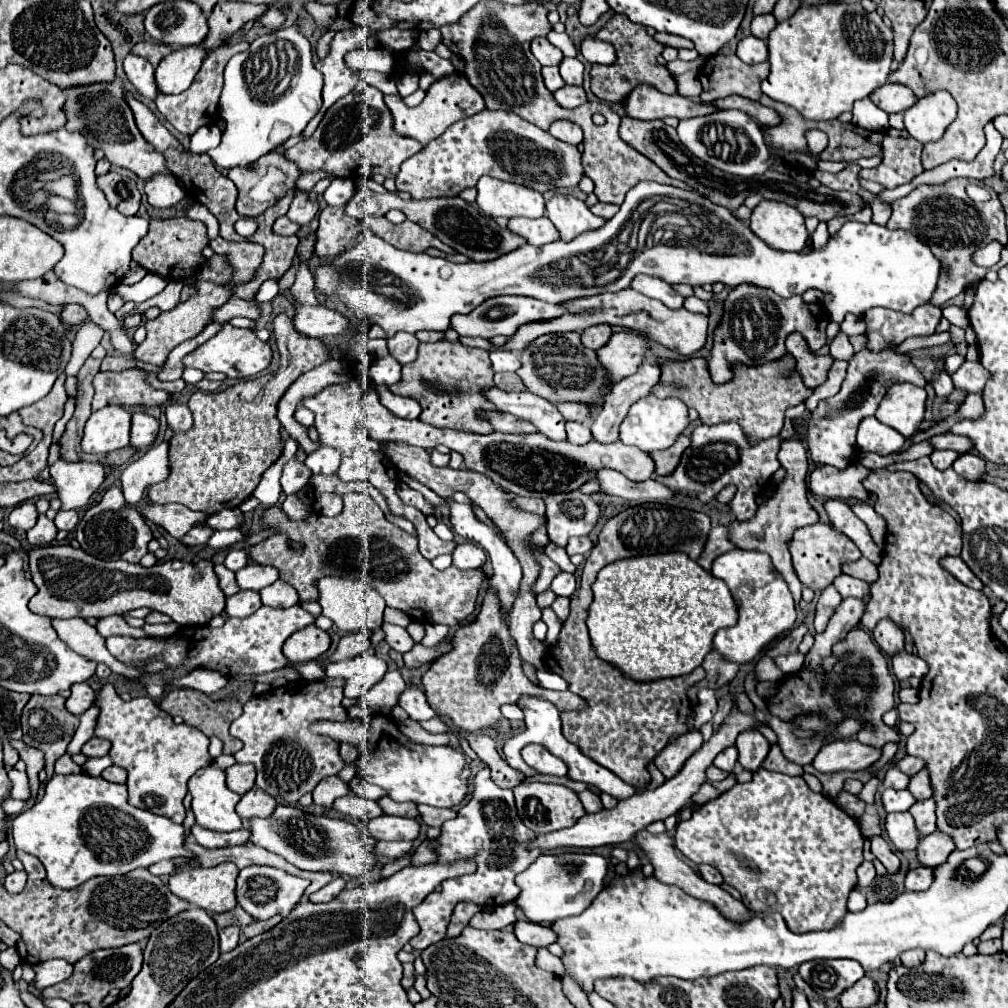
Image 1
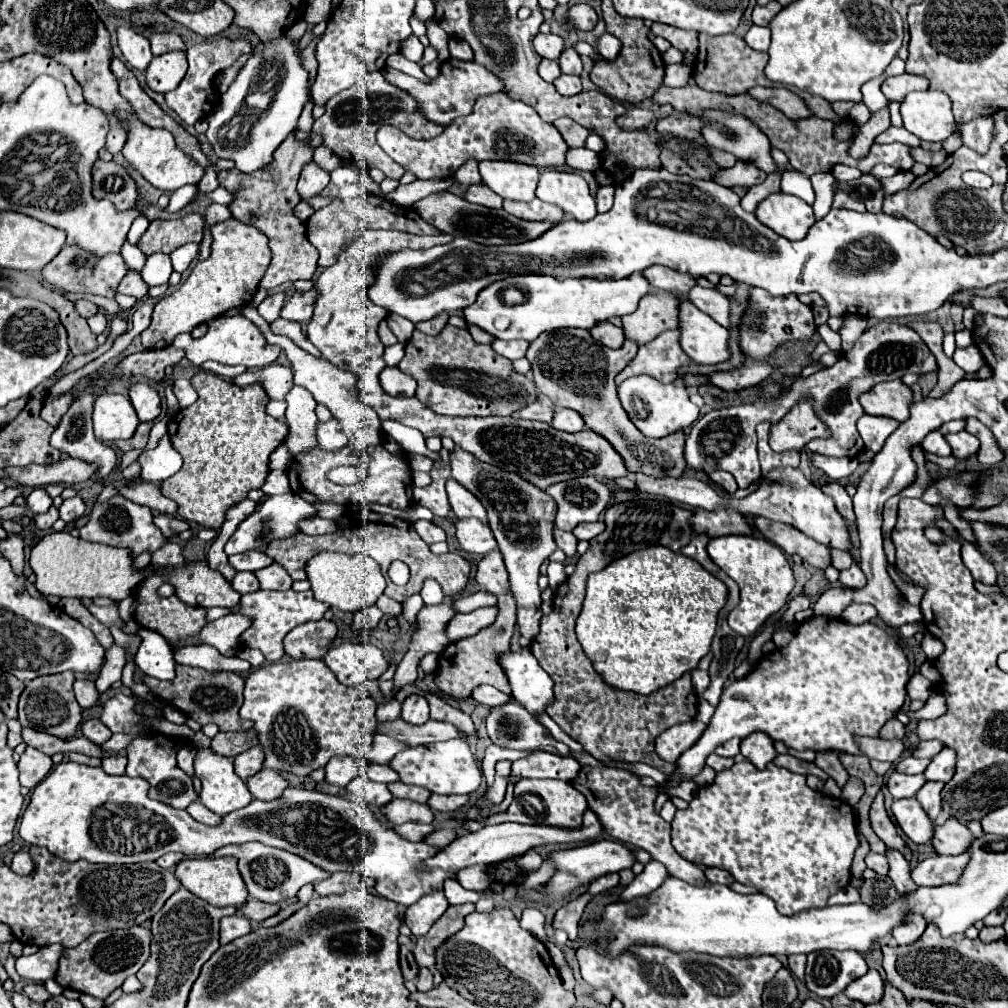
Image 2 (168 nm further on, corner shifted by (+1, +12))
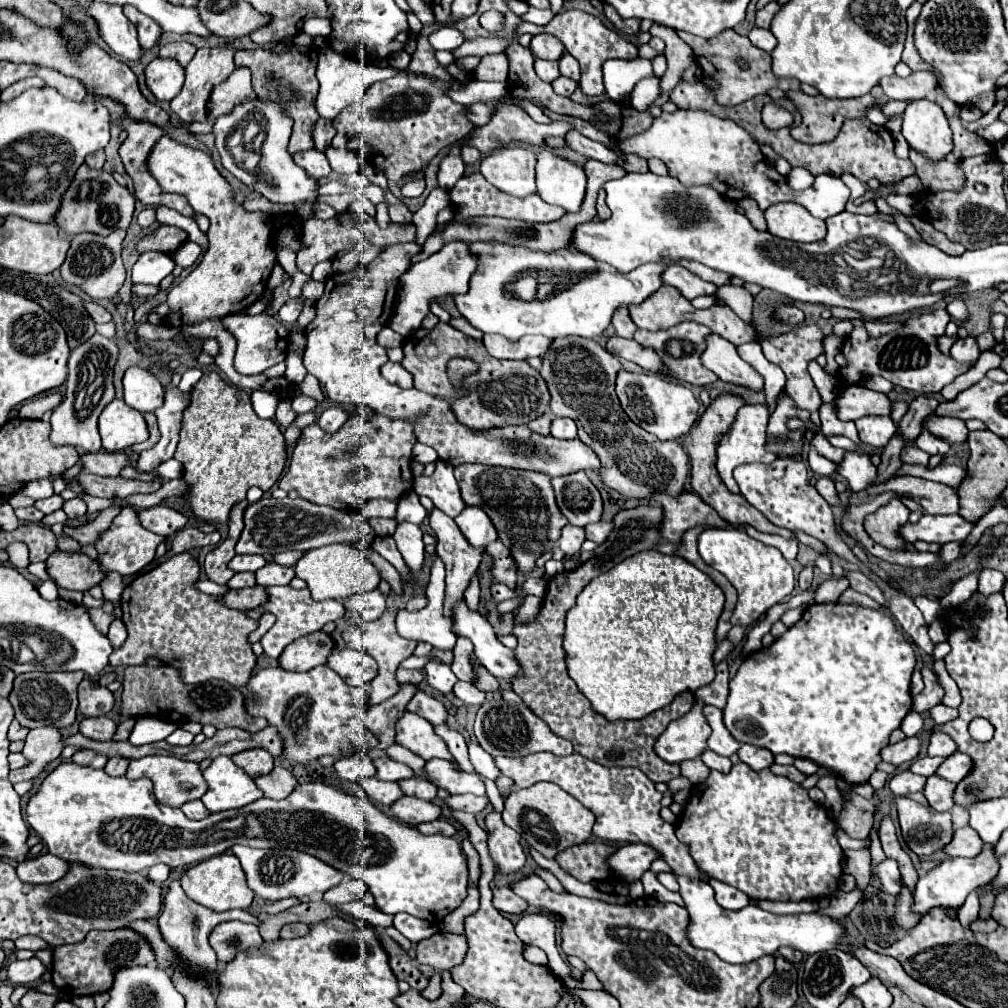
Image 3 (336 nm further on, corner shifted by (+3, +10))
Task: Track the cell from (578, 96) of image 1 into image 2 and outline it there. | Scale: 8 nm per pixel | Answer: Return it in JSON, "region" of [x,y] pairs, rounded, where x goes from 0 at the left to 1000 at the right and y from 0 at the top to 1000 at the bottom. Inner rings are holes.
{"region":[[[557,73],[549,83],[551,83],[553,91],[559,95],[570,95],[572,91],[576,91],[576,77],[574,75]]]}

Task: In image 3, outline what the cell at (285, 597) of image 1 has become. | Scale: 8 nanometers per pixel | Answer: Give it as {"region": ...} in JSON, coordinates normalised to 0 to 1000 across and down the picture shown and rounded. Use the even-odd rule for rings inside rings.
{"region":[[[267,558],[259,565],[255,565],[253,571],[257,581],[285,581],[293,573],[293,567],[291,563]]]}

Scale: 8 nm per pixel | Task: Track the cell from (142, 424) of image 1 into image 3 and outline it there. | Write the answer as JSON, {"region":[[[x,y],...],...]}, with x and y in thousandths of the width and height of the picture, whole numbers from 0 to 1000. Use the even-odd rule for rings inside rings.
{"region":[[[128,365],[122,373],[124,399],[138,409],[154,409],[162,401],[162,383],[158,377],[142,365]]]}

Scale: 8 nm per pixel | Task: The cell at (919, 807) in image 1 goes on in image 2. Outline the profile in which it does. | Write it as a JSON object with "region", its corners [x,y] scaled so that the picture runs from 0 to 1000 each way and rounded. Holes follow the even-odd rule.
{"region":[[[918,776],[916,782],[908,790],[924,813],[928,813],[930,808],[934,806],[934,784],[936,784],[936,780],[938,780],[936,776]]]}

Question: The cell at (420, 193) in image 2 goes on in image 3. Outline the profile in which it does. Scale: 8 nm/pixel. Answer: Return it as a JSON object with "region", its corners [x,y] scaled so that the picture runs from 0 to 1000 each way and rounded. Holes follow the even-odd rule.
{"region":[[[453,145],[447,147],[447,151],[438,159],[438,165],[436,165],[436,187],[441,187],[441,188],[447,188],[447,185],[453,183],[455,175],[459,175],[461,171],[461,163],[457,159],[457,151]]]}

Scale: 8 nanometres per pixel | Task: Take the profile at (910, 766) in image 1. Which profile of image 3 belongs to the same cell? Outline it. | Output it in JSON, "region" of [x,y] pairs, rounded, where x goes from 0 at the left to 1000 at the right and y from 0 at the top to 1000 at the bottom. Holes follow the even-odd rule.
{"region":[[[926,728],[924,730],[924,736],[922,736],[922,742],[920,742],[920,748],[922,750],[943,750],[945,746],[949,744],[947,736],[941,732],[941,730],[936,730],[936,728]]]}

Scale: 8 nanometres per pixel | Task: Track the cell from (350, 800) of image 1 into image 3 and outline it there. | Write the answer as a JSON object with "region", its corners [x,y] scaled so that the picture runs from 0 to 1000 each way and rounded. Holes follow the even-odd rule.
{"region":[[[366,770],[366,772],[360,772],[356,778],[360,780],[360,784],[364,786],[364,790],[370,796],[376,796],[382,800],[388,800],[392,794],[396,794],[400,790],[394,776],[378,776],[372,770]]]}

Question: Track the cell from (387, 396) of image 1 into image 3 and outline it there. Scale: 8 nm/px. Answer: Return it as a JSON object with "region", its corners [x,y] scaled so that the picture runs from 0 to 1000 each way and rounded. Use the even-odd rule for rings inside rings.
{"region":[[[384,359],[380,365],[378,365],[378,371],[384,379],[388,381],[394,381],[398,385],[410,385],[410,377],[408,377],[408,371],[402,369],[402,365],[398,361],[390,361],[390,359]]]}

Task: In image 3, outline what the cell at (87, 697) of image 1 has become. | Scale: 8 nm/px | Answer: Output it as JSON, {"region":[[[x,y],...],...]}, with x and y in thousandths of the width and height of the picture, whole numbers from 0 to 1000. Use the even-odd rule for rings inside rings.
{"region":[[[90,673],[78,679],[78,704],[82,710],[102,710],[112,702],[112,688]]]}

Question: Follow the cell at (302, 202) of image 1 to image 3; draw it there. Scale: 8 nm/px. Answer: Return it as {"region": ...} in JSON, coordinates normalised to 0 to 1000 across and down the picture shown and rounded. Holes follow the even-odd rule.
{"region":[[[313,147],[293,153],[293,163],[297,163],[305,171],[305,175],[311,179],[318,179],[328,173],[328,165],[326,165],[322,153]]]}

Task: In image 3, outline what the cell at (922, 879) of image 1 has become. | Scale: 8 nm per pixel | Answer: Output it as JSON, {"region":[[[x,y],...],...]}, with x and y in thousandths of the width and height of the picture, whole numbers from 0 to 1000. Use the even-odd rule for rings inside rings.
{"region":[[[977,837],[973,847],[967,851],[936,853],[932,859],[928,859],[918,869],[914,869],[910,873],[910,879],[908,879],[908,905],[920,907],[926,899],[951,901],[957,895],[961,885],[971,881],[971,877],[979,877],[979,873],[985,873],[987,865],[989,865],[989,857],[987,857],[987,849],[985,849],[983,841],[985,841],[983,837]]]}

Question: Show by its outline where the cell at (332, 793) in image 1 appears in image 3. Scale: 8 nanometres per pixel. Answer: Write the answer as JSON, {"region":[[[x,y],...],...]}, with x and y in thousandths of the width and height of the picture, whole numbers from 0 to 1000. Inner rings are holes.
{"region":[[[350,748],[346,752],[338,752],[330,758],[330,762],[338,774],[346,776],[356,776],[358,772],[372,770],[372,760],[364,748]]]}

